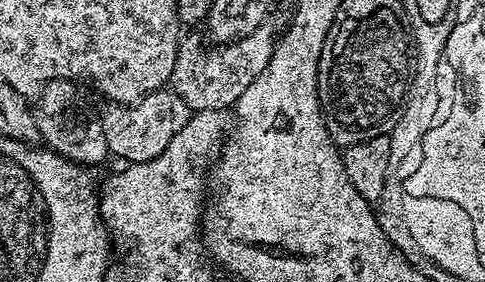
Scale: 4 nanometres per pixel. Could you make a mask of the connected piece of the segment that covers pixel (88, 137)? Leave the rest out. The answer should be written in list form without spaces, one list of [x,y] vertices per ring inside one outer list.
[[[71,81],[49,82],[36,98],[33,118],[40,140],[48,148],[76,165],[90,167],[89,165],[99,164],[104,157],[108,158],[110,151],[98,114],[89,110],[88,103],[81,98],[77,89],[80,88]]]

